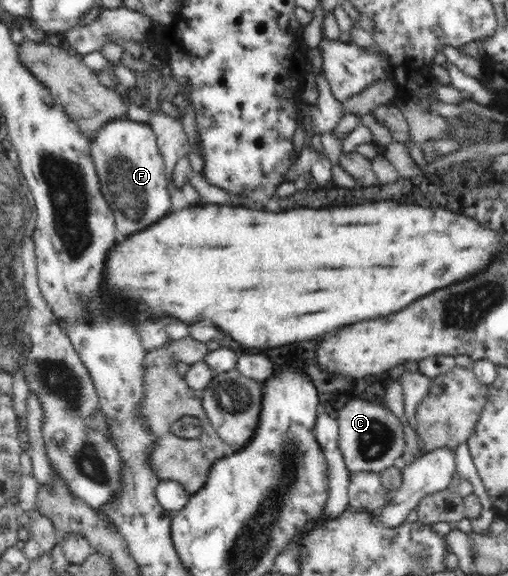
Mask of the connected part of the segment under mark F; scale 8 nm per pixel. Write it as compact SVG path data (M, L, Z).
M129 119L109 121L90 140L90 152L101 191L114 213L117 235L145 229L170 212L169 175L165 173L164 159L151 125Z

